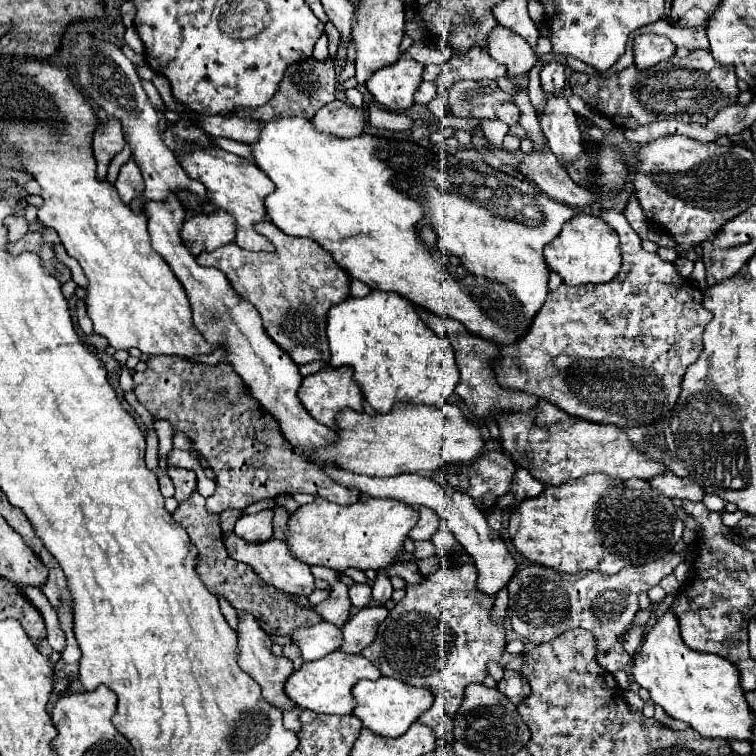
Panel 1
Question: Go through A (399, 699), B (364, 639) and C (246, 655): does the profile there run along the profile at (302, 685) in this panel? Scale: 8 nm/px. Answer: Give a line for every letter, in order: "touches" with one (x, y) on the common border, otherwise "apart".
A: touches (353, 687)
B: touches (348, 652)
C: touches (284, 689)

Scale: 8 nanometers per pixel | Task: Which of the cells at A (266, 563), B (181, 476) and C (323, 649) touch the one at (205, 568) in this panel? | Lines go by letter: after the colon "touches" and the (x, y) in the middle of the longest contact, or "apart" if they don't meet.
A: touches (252, 569)
B: touches (189, 497)
C: touches (304, 625)

